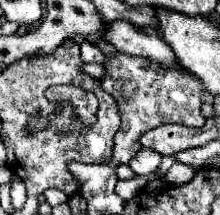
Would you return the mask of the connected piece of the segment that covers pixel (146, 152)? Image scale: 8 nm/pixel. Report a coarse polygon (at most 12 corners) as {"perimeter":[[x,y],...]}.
{"perimeter":[[140,149],[128,165],[136,175],[152,175],[160,153]]}

